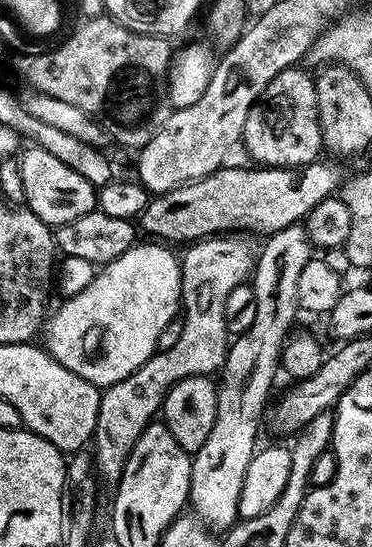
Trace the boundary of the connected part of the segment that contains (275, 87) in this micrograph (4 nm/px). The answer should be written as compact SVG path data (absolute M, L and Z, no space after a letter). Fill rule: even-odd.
M295 66L276 74L272 82L252 106L248 122L244 122L241 143L250 151L251 161L267 168L303 169L317 161L324 152L318 99L314 89L316 80L313 75Z

